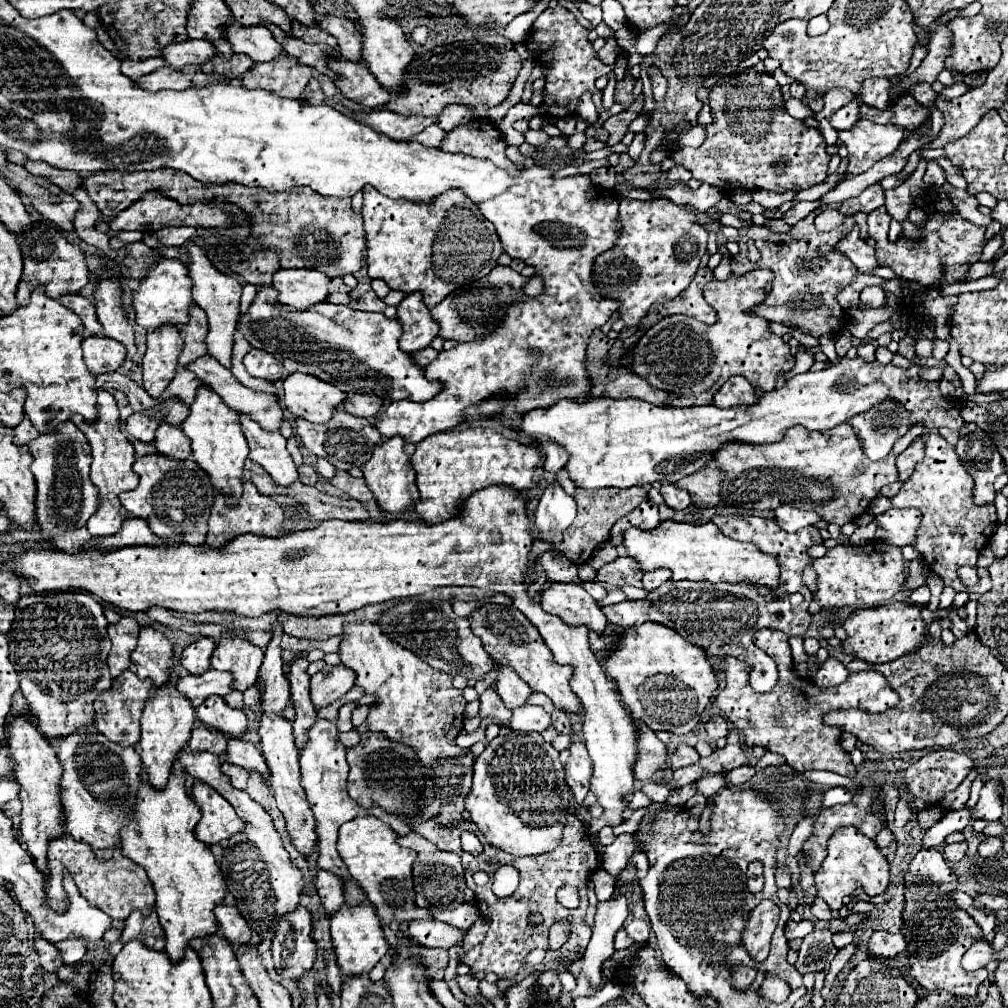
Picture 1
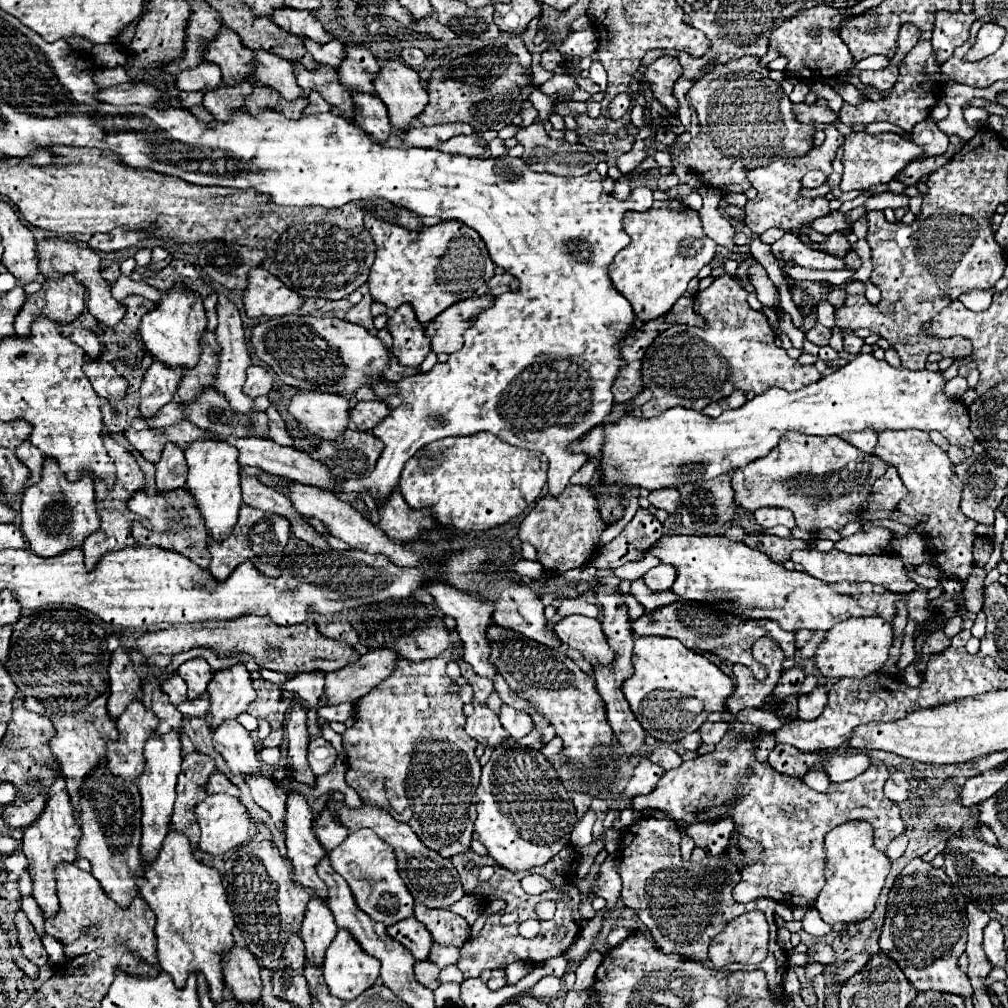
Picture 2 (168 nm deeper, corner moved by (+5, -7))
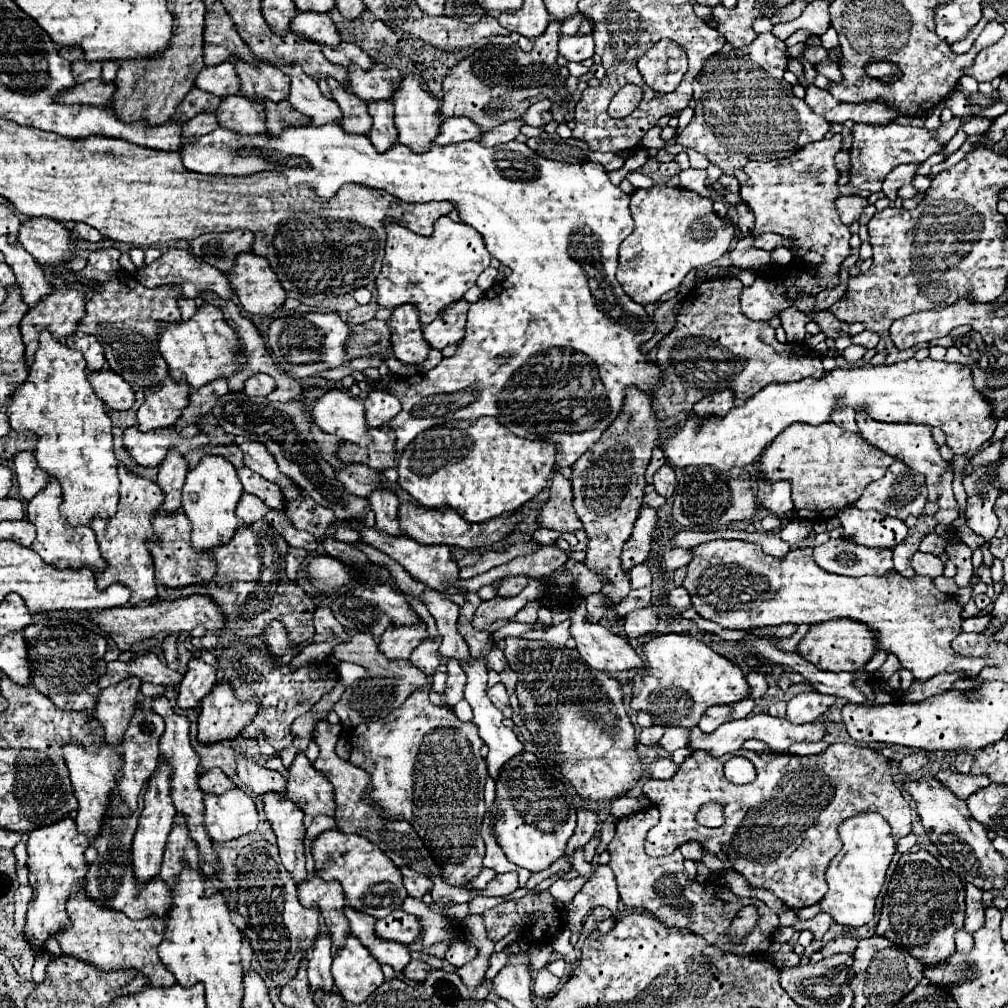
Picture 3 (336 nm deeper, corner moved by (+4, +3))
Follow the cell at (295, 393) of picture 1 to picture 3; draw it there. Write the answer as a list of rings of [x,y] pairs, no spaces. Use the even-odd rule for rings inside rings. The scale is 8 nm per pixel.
[[[328,388],[320,398],[316,398],[312,418],[320,430],[336,434],[344,442],[354,442],[358,446],[370,442],[364,406],[344,388]]]

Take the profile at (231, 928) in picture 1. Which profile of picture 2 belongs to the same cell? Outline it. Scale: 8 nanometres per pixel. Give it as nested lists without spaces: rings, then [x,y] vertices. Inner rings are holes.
[[[233,946],[225,964],[225,984],[231,990],[231,996],[239,1004],[257,1004],[261,1000],[261,978],[259,978],[259,964],[247,948]]]

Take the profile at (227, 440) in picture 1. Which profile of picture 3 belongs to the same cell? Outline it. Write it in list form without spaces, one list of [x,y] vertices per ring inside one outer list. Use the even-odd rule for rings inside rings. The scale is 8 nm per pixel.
[[[206,454],[192,470],[188,470],[186,484],[182,490],[182,510],[190,516],[192,548],[196,552],[226,544],[234,536],[236,528],[240,526],[236,518],[236,504],[240,502],[242,492],[244,488],[236,474],[236,468],[224,456]]]

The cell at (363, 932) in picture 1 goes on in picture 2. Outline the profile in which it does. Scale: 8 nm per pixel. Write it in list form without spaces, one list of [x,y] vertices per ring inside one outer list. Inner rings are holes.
[[[339,930],[335,940],[331,942],[331,946],[327,948],[325,962],[323,962],[323,976],[325,976],[325,984],[329,986],[329,992],[333,996],[349,1002],[375,984],[375,980],[379,978],[379,962],[373,956],[367,956],[359,948],[355,938],[349,936],[347,930]]]

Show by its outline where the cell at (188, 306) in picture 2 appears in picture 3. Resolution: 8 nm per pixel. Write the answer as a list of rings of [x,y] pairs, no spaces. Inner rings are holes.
[[[204,302],[198,306],[196,314],[190,320],[158,322],[158,328],[158,348],[168,362],[168,368],[172,370],[170,374],[174,380],[186,380],[192,388],[200,388],[202,384],[212,382],[220,376],[230,378],[244,364],[244,356],[236,354],[240,350],[236,332],[224,322],[222,310],[212,304]]]

